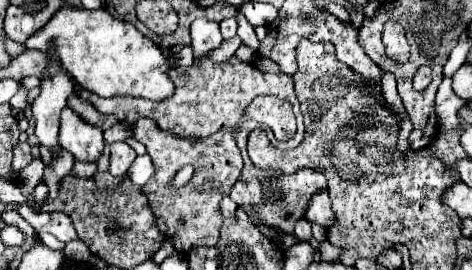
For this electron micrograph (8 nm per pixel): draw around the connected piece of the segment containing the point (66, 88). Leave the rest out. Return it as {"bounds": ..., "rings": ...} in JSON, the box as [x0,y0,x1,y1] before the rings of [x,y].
{"bounds":[31,56,73,156],"rings":[[[49,56],[51,68],[47,70],[47,78],[41,80],[41,94],[35,98],[31,110],[35,118],[35,136],[41,146],[55,156],[61,146],[57,140],[59,134],[59,114],[67,104],[67,96],[73,94],[71,76],[59,66],[55,56]]]}

